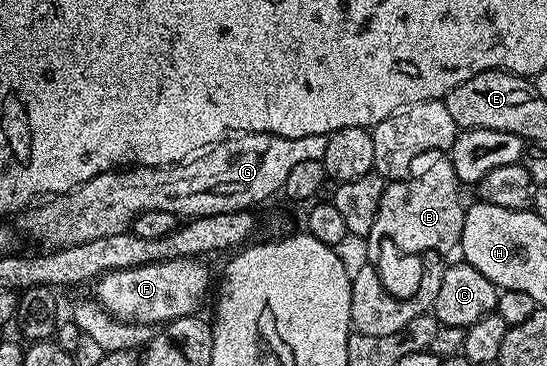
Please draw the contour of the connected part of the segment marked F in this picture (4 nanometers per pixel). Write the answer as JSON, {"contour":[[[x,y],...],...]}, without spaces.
{"contour":[[[185,257],[105,272],[96,282],[95,301],[113,318],[142,327],[194,316],[209,289],[209,269],[203,262],[196,257]]]}

